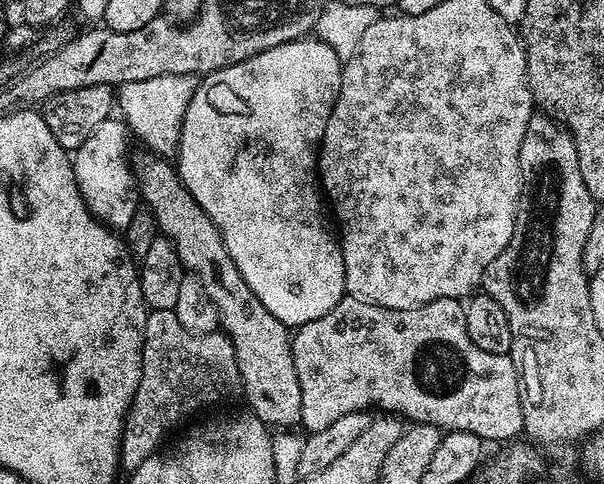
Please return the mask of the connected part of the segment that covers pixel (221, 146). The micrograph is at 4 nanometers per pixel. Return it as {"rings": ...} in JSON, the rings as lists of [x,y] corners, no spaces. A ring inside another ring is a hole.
{"rings":[[[302,39],[300,41],[288,41],[279,47],[271,47],[262,53],[256,53],[254,57],[249,57],[245,61],[235,63],[231,67],[217,69],[214,73],[206,73],[196,82],[193,94],[187,103],[187,111],[181,120],[181,134],[175,154],[175,168],[177,174],[181,176],[183,187],[199,203],[199,207],[215,223],[215,227],[223,235],[223,243],[239,269],[239,275],[243,277],[243,283],[251,289],[279,319],[279,323],[290,327],[300,327],[311,323],[315,319],[323,319],[331,307],[335,307],[346,296],[345,291],[345,268],[343,267],[343,255],[341,254],[341,243],[336,232],[329,230],[329,225],[325,222],[327,209],[323,204],[323,193],[319,188],[319,174],[317,172],[318,146],[321,143],[321,136],[327,127],[327,119],[335,107],[335,99],[339,95],[341,86],[341,71],[343,68],[342,58],[327,47],[327,43],[316,39]]]}

